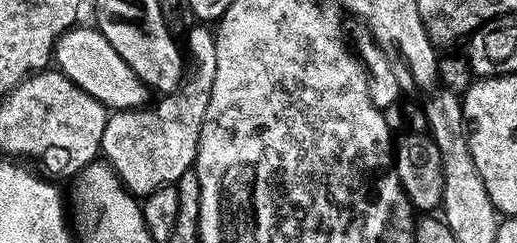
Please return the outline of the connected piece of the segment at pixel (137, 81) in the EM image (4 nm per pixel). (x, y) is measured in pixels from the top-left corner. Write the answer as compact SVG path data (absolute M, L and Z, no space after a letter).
M72 26L55 41L53 64L63 75L68 76L85 94L100 100L108 110L141 108L148 103L144 77L133 74L131 67L109 46L109 42L94 26Z

